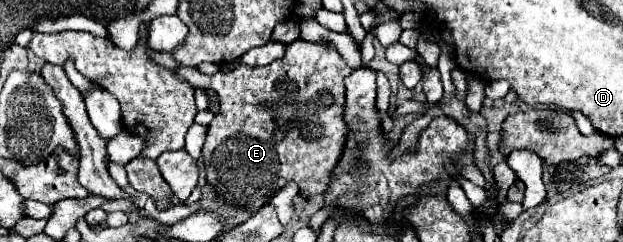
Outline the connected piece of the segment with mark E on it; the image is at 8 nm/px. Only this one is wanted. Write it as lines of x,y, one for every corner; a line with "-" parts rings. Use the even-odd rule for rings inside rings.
296,39
286,47
282,59
264,67
248,67
240,63
232,71
218,71
213,75
200,73
192,67
178,67
176,73
186,79
194,89
214,89
218,93
220,111
208,127
202,155
206,161
206,179
216,187
216,193
232,205
260,209
268,199
282,189
288,181
298,183
299,192
310,199
328,189
332,167
340,161
340,151
346,143
348,125
344,123
344,77
354,71
330,43
314,43
-
314,111
318,117
314,131
304,131
302,115

